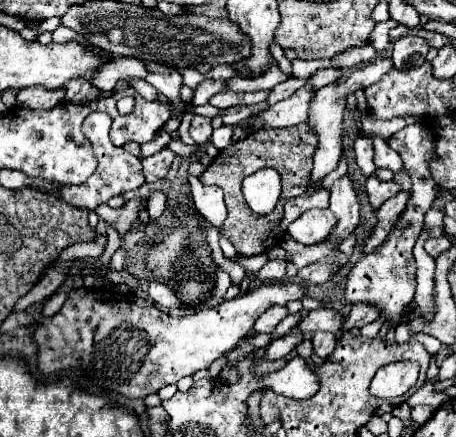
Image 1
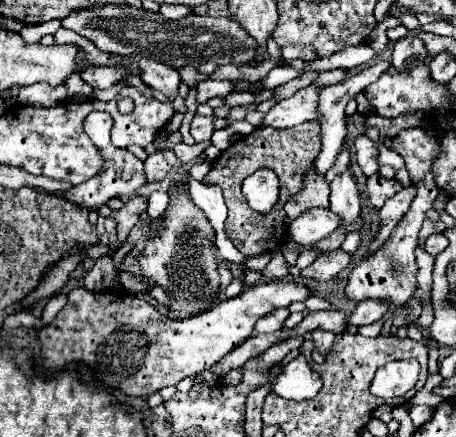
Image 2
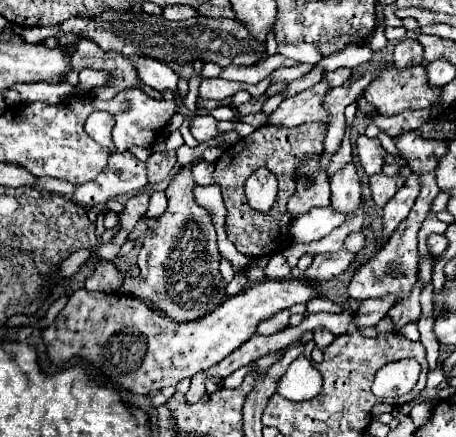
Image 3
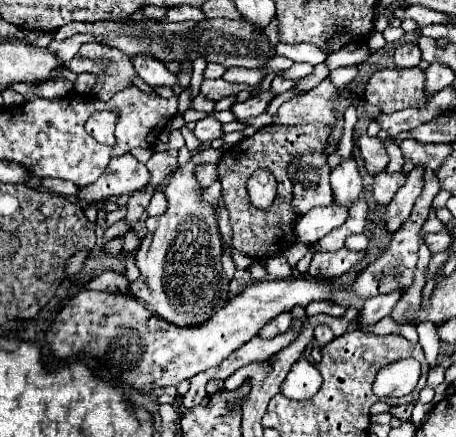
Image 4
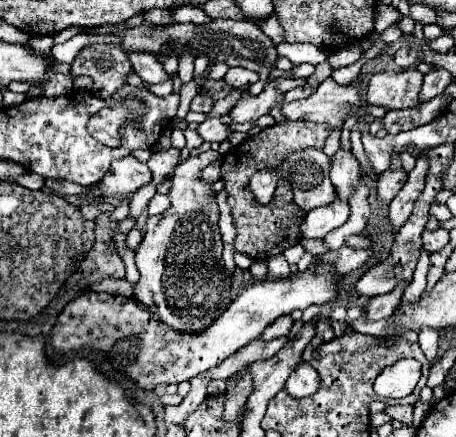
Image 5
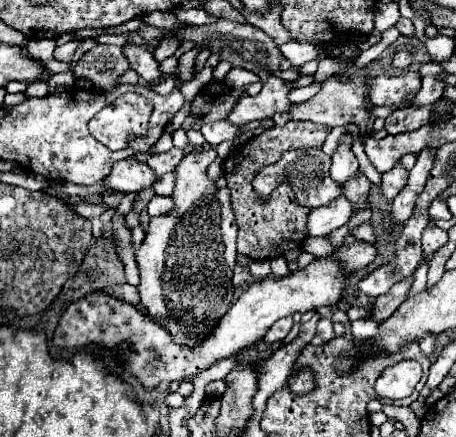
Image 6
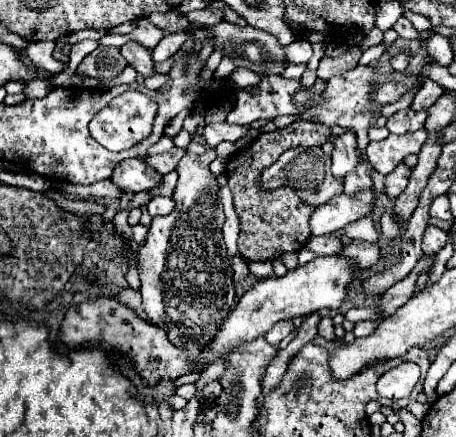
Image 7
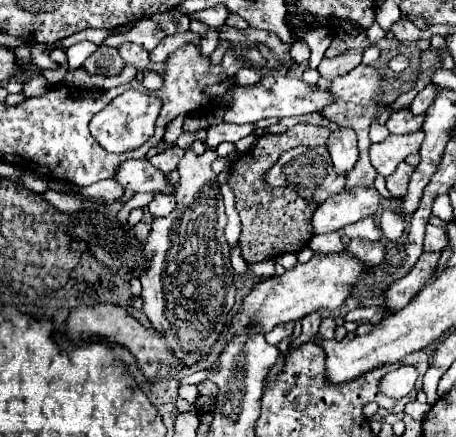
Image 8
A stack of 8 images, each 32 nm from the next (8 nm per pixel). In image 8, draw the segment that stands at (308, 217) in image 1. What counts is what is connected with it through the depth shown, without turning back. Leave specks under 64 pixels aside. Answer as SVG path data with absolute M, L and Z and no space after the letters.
M356 186L336 196L330 196L324 204L318 206L312 218L312 226L316 234L336 232L346 224L358 222L376 214L380 206L380 194L368 186Z

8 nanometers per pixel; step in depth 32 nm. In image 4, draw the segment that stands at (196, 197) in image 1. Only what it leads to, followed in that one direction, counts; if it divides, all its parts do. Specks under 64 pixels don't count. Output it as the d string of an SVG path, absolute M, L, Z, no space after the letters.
M214 182L212 186L208 186L206 190L204 190L204 200L206 202L210 202L212 206L216 206L216 210L220 212L220 208L218 208L218 198L220 198L220 194L222 194L222 184L220 182Z

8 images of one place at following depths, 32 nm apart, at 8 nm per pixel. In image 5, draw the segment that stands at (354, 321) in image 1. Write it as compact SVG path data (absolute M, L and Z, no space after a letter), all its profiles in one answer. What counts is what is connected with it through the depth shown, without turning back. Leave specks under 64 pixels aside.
M400 282L392 292L368 300L368 306L364 310L364 318L366 320L384 320L384 318L390 318L394 314L394 310L398 308L398 304L402 302L402 296L404 296L406 288L408 288L408 284Z

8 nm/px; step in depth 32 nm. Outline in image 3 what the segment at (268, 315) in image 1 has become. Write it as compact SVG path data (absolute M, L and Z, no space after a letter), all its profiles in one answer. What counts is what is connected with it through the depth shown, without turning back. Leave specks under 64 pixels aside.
M290 310L278 312L276 316L264 320L264 324L260 324L258 334L270 336L270 334L276 334L276 332L280 332L280 330L286 330L286 328L288 328L288 320L290 320Z

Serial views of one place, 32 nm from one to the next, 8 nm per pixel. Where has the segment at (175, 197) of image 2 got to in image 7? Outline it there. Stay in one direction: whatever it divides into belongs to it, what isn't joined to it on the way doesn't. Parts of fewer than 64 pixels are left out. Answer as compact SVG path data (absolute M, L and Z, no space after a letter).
M208 148L202 156L186 152L178 164L178 184L174 190L176 208L168 216L156 216L150 224L148 238L137 254L142 280L142 306L148 320L166 330L168 340L188 350L188 360L196 360L216 336L230 308L234 306L232 266L228 262L226 244L222 238L224 210L218 196L216 176L210 172L210 162L216 150Z

